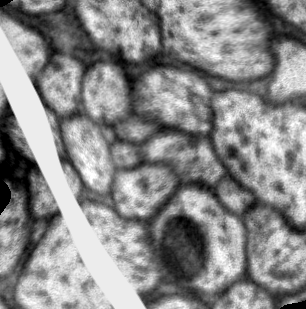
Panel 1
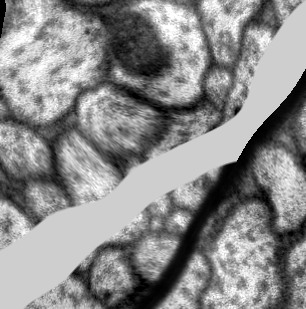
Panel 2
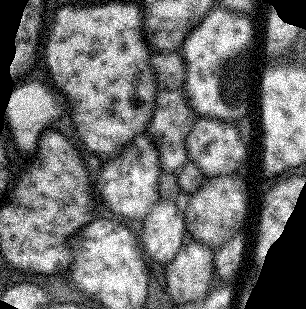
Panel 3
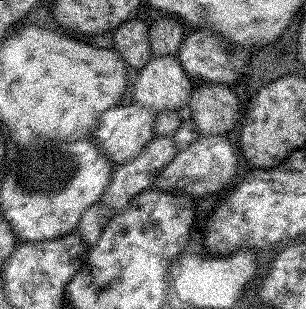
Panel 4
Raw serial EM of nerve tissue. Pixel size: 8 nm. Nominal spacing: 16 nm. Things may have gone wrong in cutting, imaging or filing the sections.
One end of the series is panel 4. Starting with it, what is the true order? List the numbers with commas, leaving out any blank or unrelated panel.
4, 2, 1, 3

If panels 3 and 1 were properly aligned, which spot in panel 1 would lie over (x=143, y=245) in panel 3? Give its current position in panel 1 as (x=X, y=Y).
(x=115, y=61)

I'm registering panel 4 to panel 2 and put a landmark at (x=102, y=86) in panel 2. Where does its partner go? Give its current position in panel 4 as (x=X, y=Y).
(x=97, y=133)

